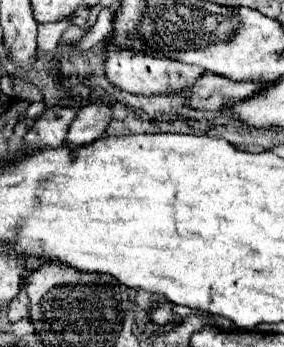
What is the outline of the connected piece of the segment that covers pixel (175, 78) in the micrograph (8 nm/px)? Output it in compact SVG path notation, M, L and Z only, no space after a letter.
M107 46L107 58L105 58L107 78L113 82L113 86L129 92L129 94L141 94L141 96L169 96L177 94L189 86L195 84L195 80L205 74L205 68L183 64L171 58L161 58L147 52L137 50L121 50L117 46Z

